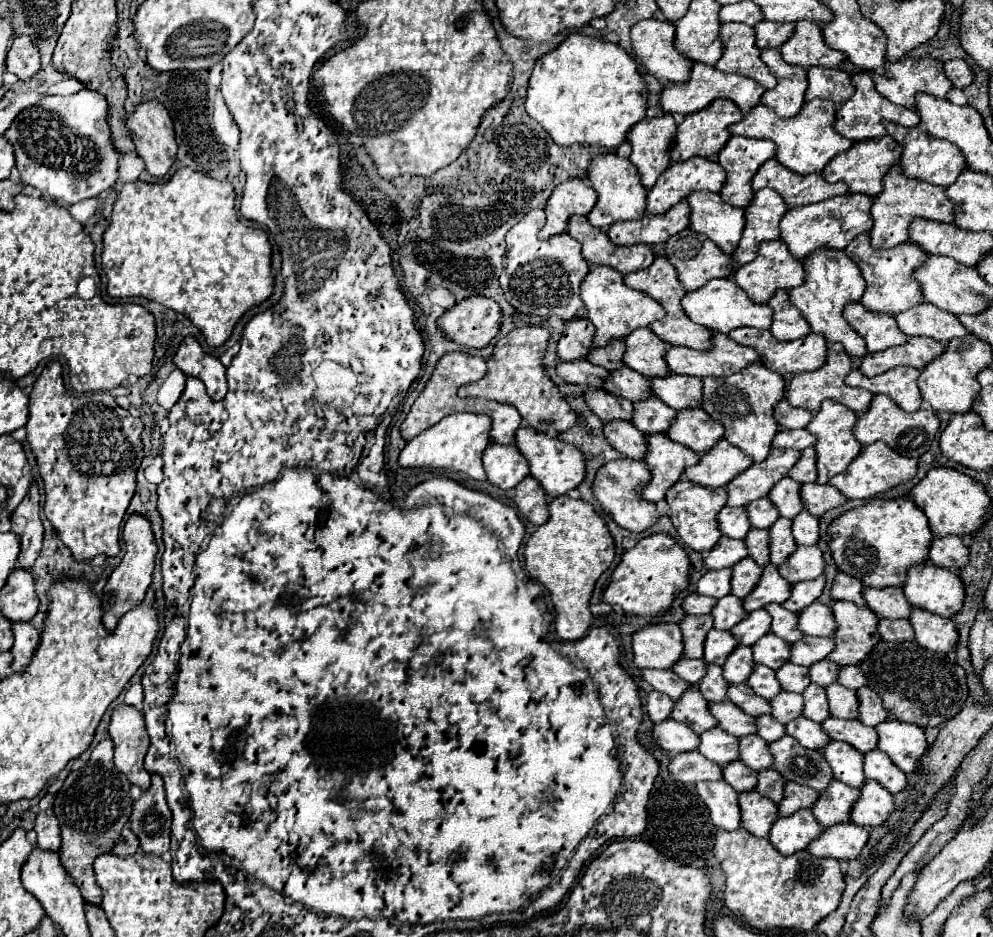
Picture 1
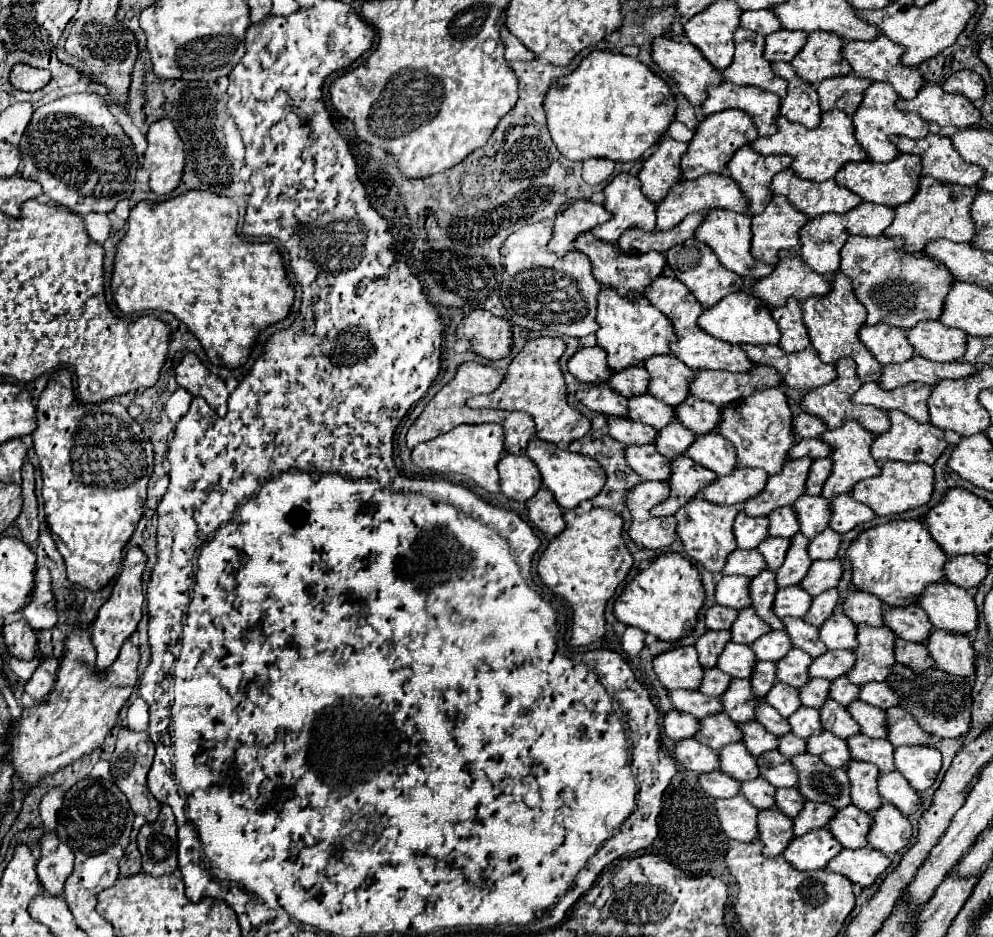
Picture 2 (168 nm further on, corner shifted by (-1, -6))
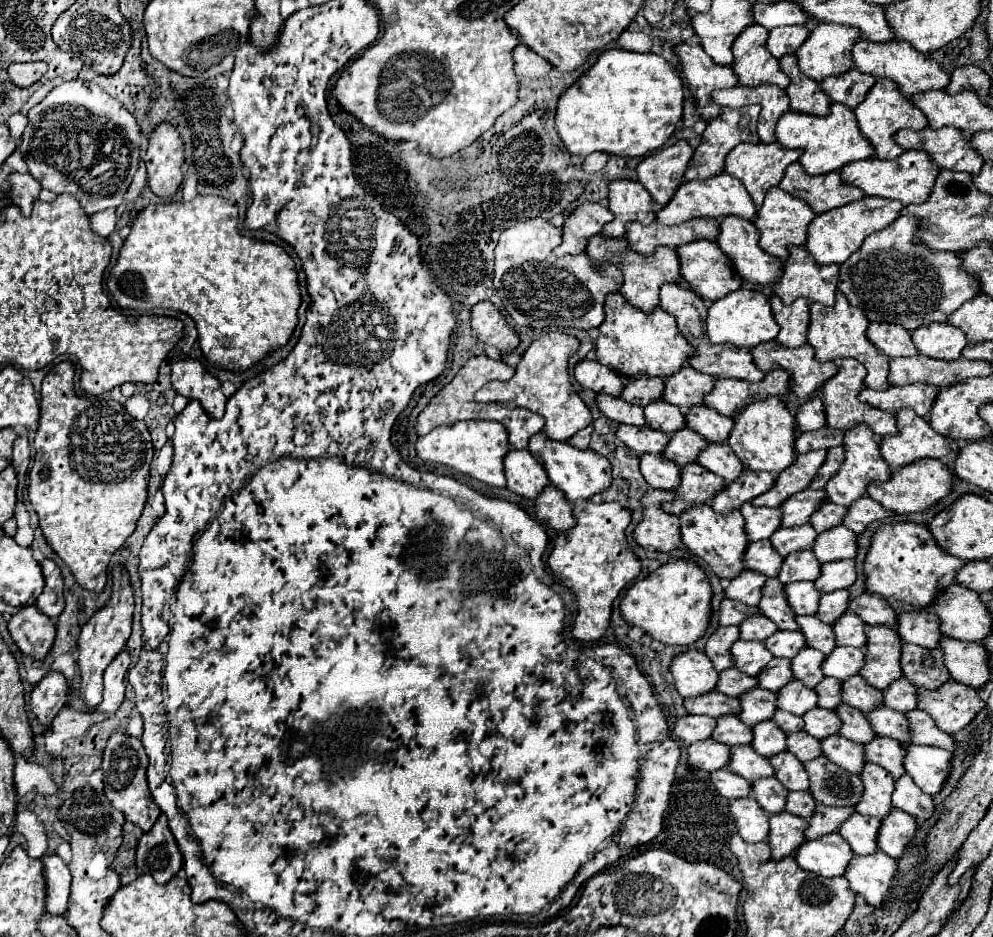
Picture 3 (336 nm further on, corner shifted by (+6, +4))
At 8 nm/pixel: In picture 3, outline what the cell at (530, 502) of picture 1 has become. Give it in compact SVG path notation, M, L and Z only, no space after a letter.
M548 486L536 498L536 516L544 526L550 526L558 532L570 530L576 524L576 518L572 514L572 502L568 502L566 496L554 486Z

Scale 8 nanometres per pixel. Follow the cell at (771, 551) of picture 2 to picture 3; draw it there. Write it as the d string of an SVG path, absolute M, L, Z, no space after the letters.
M806 524L806 526L794 526L794 528L780 528L770 538L770 542L782 556L788 556L792 552L812 550L816 536L818 536L818 532L814 528L810 528L810 524Z

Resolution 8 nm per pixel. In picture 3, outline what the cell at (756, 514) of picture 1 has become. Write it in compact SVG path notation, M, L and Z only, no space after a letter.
M806 490L806 492L798 492L798 496L792 496L790 500L786 500L786 504L782 504L782 512L786 512L786 516L782 516L782 526L802 526L808 524L812 514L818 510L820 504L824 504L828 500L826 490Z

